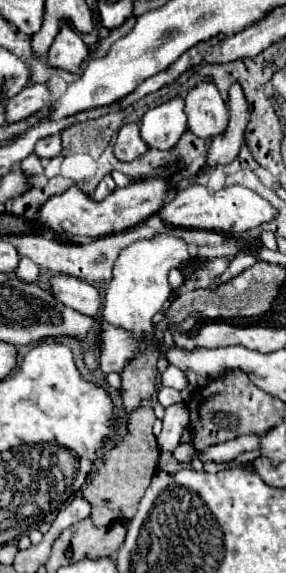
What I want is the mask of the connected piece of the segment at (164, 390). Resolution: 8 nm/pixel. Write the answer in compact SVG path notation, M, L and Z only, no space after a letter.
M159 387L155 395L157 395L157 401L159 401L161 405L165 405L165 407L169 407L171 403L179 403L179 401L181 401L179 391L169 389L169 387Z

